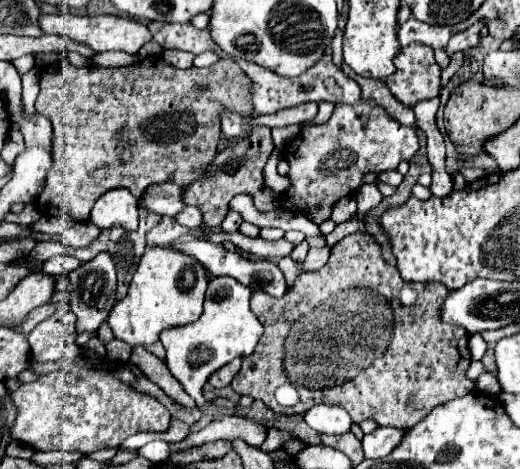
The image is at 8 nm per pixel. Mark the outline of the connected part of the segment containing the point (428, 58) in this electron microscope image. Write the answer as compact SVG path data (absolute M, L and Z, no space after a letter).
M408 45L394 57L396 73L386 79L392 95L414 107L420 99L440 95L440 67L434 61L434 51L426 45Z

